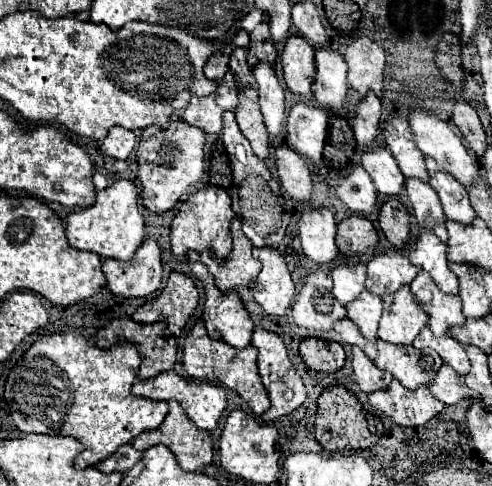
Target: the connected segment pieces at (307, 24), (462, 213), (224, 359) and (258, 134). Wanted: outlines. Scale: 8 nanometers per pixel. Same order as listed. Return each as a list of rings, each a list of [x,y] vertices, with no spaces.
[[[301,1],[301,3],[293,3],[293,25],[297,29],[297,33],[305,39],[311,41],[313,47],[323,47],[327,41],[325,35],[325,27],[321,25],[317,7],[311,1]]]
[[[425,157],[425,163],[429,171],[429,183],[439,195],[445,217],[459,223],[471,223],[471,219],[475,219],[475,211],[469,203],[467,189],[447,171],[443,171],[443,167],[439,167],[433,159]]]
[[[197,319],[195,327],[191,329],[191,333],[185,339],[183,367],[195,379],[207,379],[207,381],[215,381],[215,383],[219,379],[219,385],[237,391],[251,405],[253,413],[257,413],[257,415],[261,415],[269,409],[269,397],[267,397],[267,391],[261,385],[259,373],[257,373],[257,349],[253,345],[249,345],[243,349],[243,357],[241,357],[241,351],[237,351],[235,347],[231,347],[223,341],[211,339],[205,331],[203,319]]]
[[[239,93],[235,119],[237,119],[241,133],[249,139],[253,153],[265,161],[269,157],[269,135],[267,135],[267,129],[263,127],[257,93]]]

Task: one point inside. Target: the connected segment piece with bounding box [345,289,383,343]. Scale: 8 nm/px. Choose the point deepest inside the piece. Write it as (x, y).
(365, 311)

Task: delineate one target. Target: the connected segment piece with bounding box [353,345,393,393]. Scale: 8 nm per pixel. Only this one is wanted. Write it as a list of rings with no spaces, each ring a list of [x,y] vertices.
[[[353,345],[353,373],[355,373],[355,381],[359,385],[359,389],[363,393],[373,393],[379,391],[383,387],[387,387],[387,383],[391,383],[393,375],[389,371],[379,369],[363,351],[361,347]]]

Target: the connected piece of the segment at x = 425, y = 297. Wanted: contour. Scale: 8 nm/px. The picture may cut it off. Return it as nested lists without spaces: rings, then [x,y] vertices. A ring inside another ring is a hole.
[[[421,271],[411,281],[409,287],[411,287],[415,301],[421,303],[421,307],[427,311],[427,317],[429,317],[427,325],[435,337],[447,335],[451,325],[465,323],[465,315],[461,313],[459,295],[449,295],[441,291],[427,271]]]

